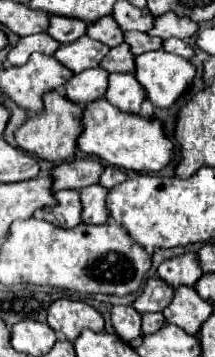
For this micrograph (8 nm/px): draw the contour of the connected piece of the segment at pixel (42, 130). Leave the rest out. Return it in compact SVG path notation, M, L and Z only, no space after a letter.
M48 92L44 96L44 112L28 118L18 130L16 130L16 142L22 150L50 162L66 162L72 160L78 150L78 138L82 134L82 106L76 102L70 102L60 92Z

